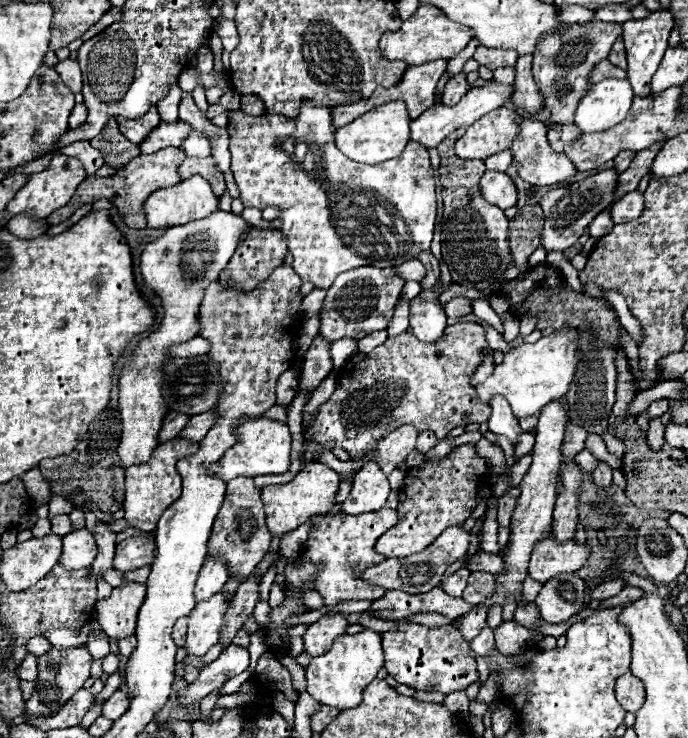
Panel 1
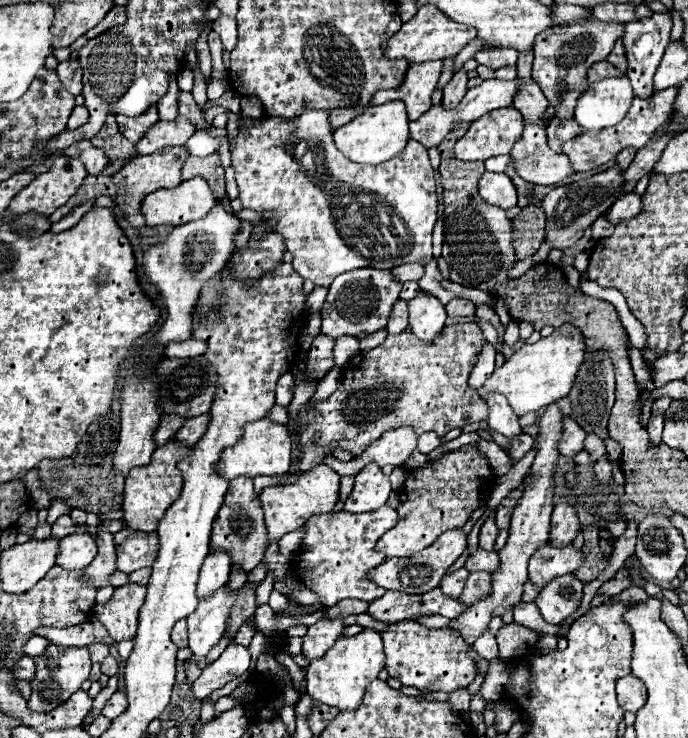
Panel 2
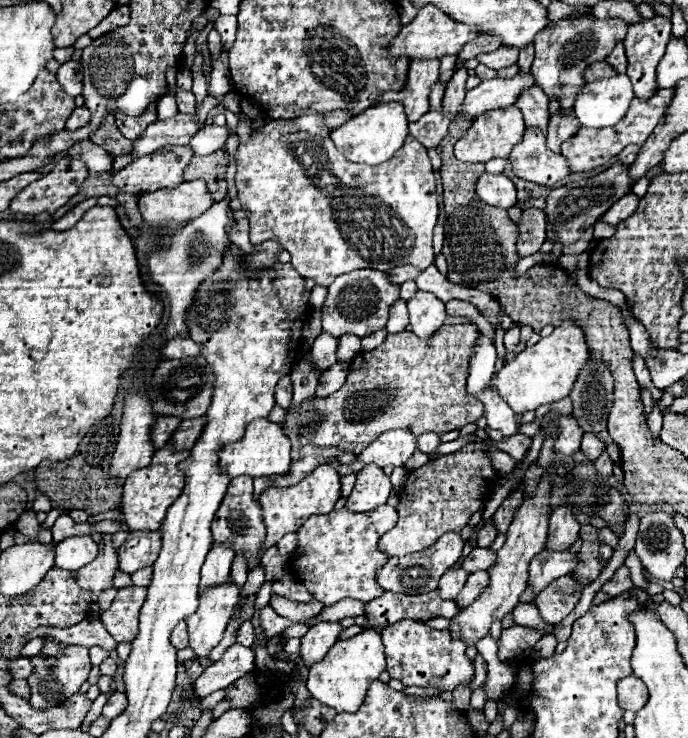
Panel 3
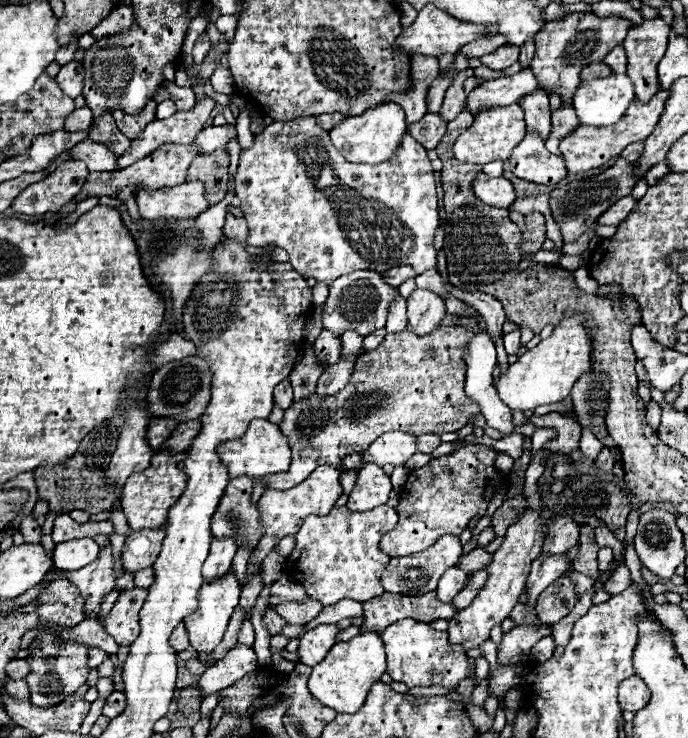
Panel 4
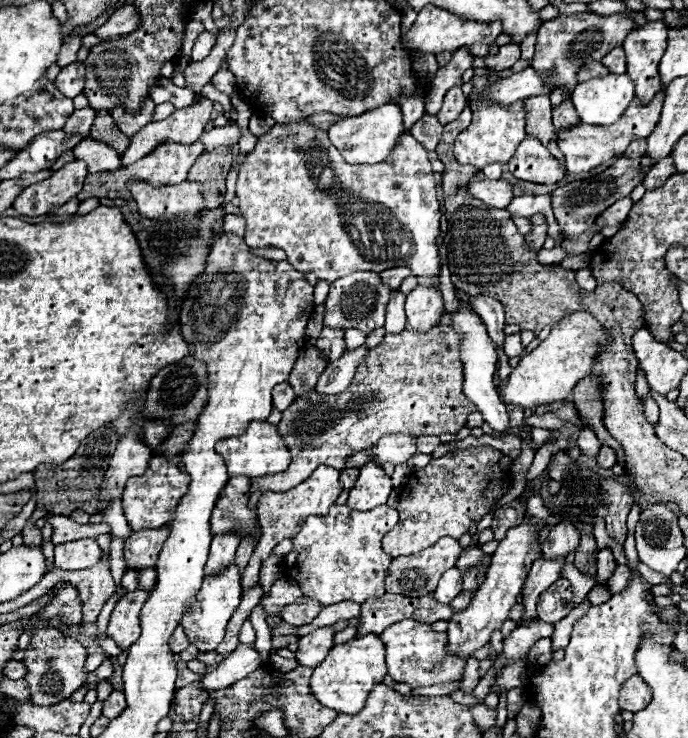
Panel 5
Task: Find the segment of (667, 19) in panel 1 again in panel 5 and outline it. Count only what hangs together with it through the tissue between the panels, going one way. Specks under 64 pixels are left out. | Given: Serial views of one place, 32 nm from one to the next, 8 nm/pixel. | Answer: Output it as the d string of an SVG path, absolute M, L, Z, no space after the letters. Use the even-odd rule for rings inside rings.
M650 22L632 30L622 48L626 52L628 76L636 84L636 98L642 104L650 104L658 92L664 92L664 84L658 74L660 58L666 50L666 30L664 22Z

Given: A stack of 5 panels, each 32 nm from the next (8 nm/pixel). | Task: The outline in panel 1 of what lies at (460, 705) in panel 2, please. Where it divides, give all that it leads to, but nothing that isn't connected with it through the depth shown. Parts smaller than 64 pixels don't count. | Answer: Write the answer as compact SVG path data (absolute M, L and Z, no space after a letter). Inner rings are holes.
M460 690L460 692L452 692L452 694L448 694L446 700L444 700L444 704L446 704L454 714L460 714L460 712L468 712L468 704L470 704L470 700L468 700L466 692Z

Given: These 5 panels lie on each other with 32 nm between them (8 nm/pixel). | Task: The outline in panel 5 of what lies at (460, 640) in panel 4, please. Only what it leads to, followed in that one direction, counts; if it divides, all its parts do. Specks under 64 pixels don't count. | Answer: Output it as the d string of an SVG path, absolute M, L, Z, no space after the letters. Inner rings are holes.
M524 518L524 522L520 526L510 528L506 538L500 540L500 546L492 554L492 564L486 572L486 580L476 590L470 606L462 612L456 612L448 620L446 652L450 656L468 660L474 654L474 650L486 646L492 638L492 632L498 630L508 620L508 612L516 604L516 596L522 592L522 584L530 572L532 562L540 558L540 544L538 544L536 530L538 530L538 526L530 524L530 520Z

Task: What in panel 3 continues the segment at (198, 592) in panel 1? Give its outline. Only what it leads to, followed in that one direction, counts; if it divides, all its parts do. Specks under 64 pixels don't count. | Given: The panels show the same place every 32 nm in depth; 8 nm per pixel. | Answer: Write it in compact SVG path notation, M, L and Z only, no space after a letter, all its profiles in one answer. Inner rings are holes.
M212 544L208 558L202 566L202 576L200 576L200 590L210 588L214 584L222 584L230 576L230 566L234 558L234 548L228 544Z

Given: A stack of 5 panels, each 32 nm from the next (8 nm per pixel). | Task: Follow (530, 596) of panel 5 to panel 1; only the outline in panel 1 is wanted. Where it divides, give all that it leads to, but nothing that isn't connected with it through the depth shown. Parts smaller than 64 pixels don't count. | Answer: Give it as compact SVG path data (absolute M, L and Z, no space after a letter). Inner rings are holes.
M548 536L546 540L538 542L538 546L534 548L528 574L532 580L544 584L558 574L580 570L588 560L588 554L590 548L586 544L578 546L574 540L558 544L552 540L552 536Z

